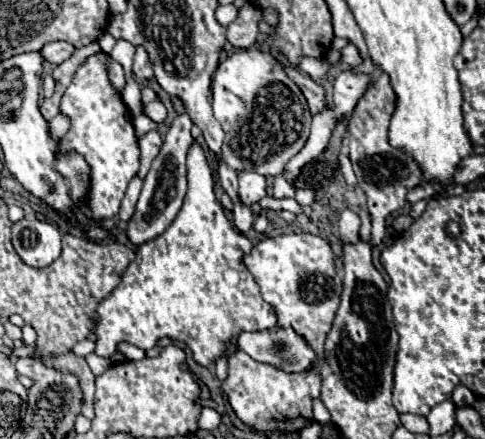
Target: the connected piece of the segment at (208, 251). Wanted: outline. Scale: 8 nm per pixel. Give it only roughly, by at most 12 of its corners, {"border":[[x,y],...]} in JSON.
{"border":[[199,144],[171,226],[99,304],[95,354],[275,326]]}

